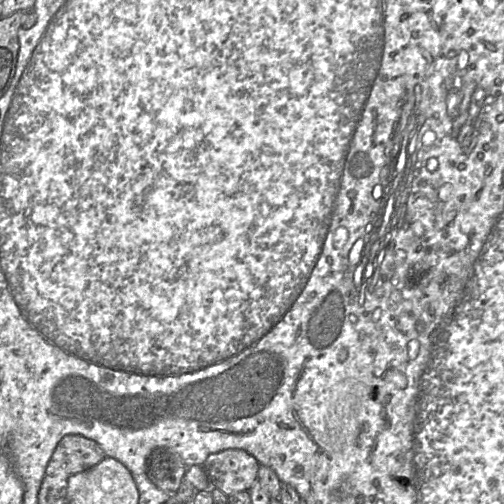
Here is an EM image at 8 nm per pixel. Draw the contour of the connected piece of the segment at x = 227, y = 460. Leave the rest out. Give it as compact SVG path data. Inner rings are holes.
M227 449L211 454L203 469L211 484L228 498L249 491L256 483L261 464L242 449Z

